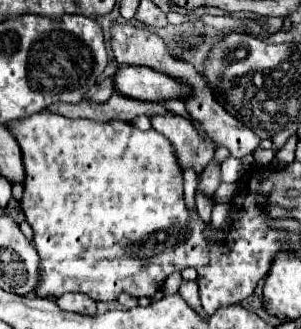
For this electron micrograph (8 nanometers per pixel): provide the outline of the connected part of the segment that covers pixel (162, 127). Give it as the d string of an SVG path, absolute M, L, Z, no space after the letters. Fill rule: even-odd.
M159 115L151 117L151 125L171 141L181 171L193 169L197 175L201 175L205 165L211 161L215 147L207 145L197 135L191 121L179 115Z

